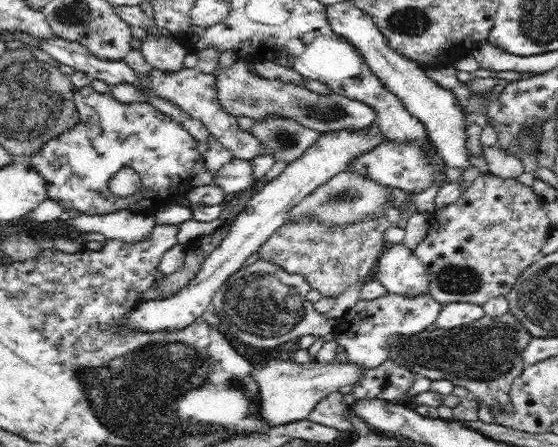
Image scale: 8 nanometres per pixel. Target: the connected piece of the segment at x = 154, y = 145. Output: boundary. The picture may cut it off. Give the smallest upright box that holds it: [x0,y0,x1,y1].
[29,85,202,215]

